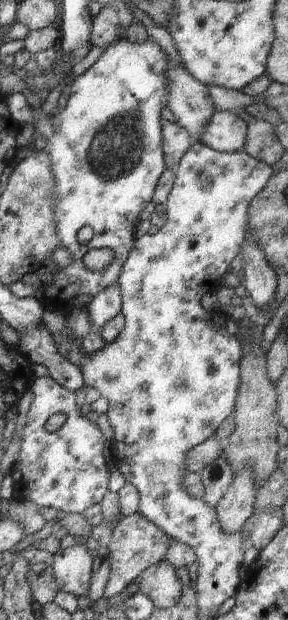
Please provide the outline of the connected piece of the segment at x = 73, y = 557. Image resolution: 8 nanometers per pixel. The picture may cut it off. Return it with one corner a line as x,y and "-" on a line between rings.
86,545
59,548
54,554
53,564
60,591
74,596
88,596
92,578
92,558

